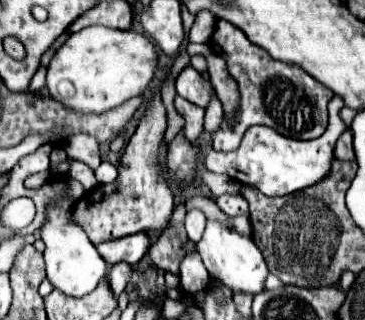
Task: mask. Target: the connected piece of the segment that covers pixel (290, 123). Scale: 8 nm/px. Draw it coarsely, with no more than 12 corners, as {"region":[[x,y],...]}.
{"region":[[217,20],[209,46],[241,96],[211,132],[235,150],[253,124],[313,140],[335,94]]}

